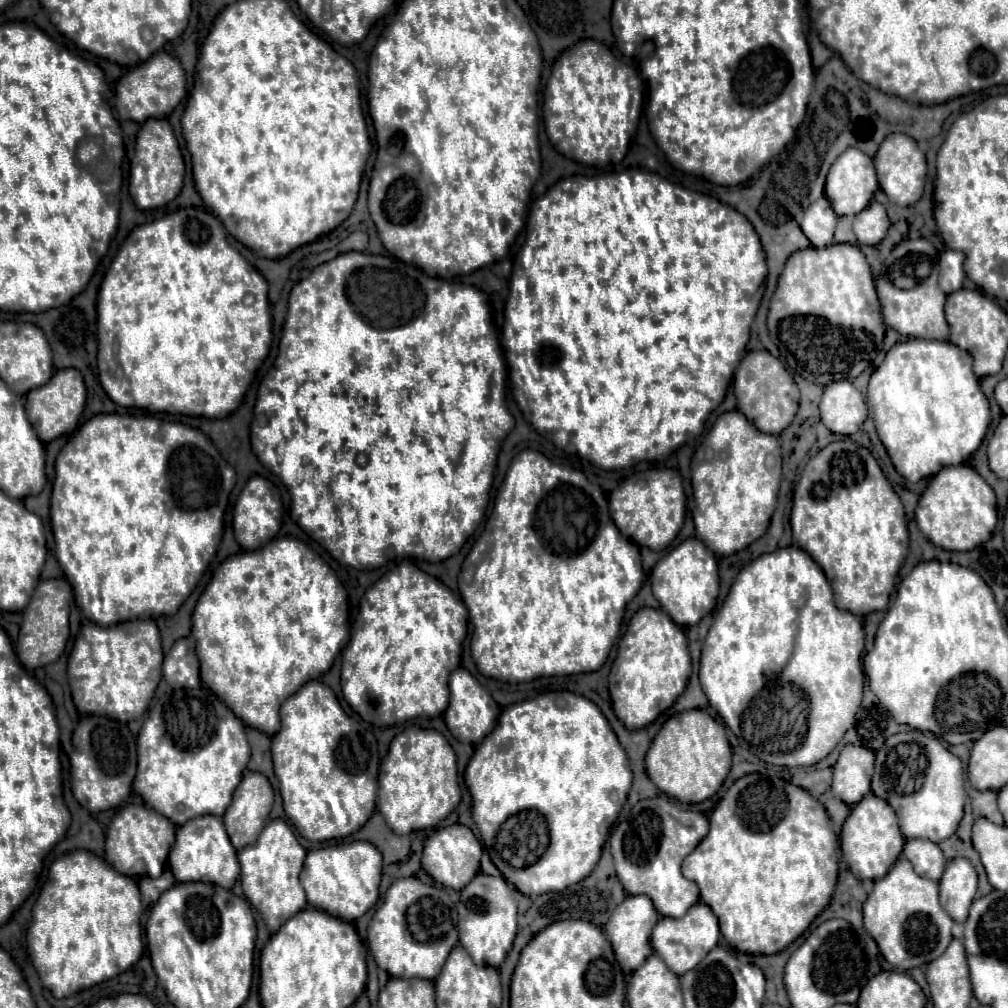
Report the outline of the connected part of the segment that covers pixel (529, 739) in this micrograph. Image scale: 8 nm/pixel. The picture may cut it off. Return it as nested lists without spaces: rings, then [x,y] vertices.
[[[548,692],[548,694],[540,694],[540,696],[532,698],[532,700],[524,700],[524,702],[512,704],[500,714],[494,732],[488,734],[484,738],[484,742],[480,742],[476,746],[476,752],[474,752],[474,756],[470,758],[470,762],[466,766],[464,780],[466,780],[466,784],[470,788],[470,794],[472,794],[472,818],[474,818],[476,826],[478,826],[478,830],[480,830],[482,842],[484,842],[492,862],[504,874],[504,878],[512,886],[518,888],[520,894],[532,896],[532,894],[560,892],[560,890],[584,880],[594,870],[594,866],[600,860],[602,846],[604,846],[604,842],[608,838],[608,830],[614,824],[614,820],[618,818],[618,814],[622,810],[622,804],[626,802],[628,790],[632,786],[632,770],[630,770],[626,752],[620,746],[614,730],[610,728],[608,720],[604,718],[604,714],[600,712],[600,708],[594,702],[590,702],[584,696],[572,694],[572,692],[560,692],[560,706],[558,706],[558,694],[556,692]]]

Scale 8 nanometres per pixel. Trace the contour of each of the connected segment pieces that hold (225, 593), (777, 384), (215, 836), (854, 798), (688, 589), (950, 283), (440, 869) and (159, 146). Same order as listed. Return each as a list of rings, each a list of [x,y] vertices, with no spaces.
[[[283,536],[277,537],[268,542],[266,546],[252,550],[252,552],[240,552],[230,556],[228,560],[224,560],[220,564],[220,568],[214,572],[210,584],[206,586],[204,594],[200,596],[194,614],[192,614],[192,636],[196,640],[196,654],[200,658],[200,678],[202,682],[248,726],[272,736],[276,734],[276,730],[280,730],[280,716],[278,710],[282,706],[282,702],[292,696],[304,682],[310,680],[318,680],[324,672],[330,670],[336,654],[342,650],[342,646],[348,642],[350,638],[350,630],[348,630],[348,600],[346,600],[346,590],[342,586],[342,582],[338,580],[336,572],[302,540],[294,537]]]
[[[768,350],[748,352],[746,358],[740,362],[734,374],[734,396],[738,400],[738,410],[758,430],[764,430],[764,434],[772,434],[772,436],[778,436],[784,428],[790,426],[790,422],[796,416],[798,400],[800,400],[800,392],[792,376],[786,372],[784,364],[778,358],[774,358]]]
[[[198,816],[176,830],[176,844],[168,858],[170,870],[178,882],[208,882],[224,888],[232,888],[240,876],[240,864],[236,850],[224,830],[224,822],[218,816]]]
[[[848,744],[840,750],[840,758],[834,764],[832,794],[848,806],[868,796],[870,780],[874,774],[874,752],[864,746]]]
[[[688,538],[654,566],[650,582],[652,592],[660,602],[660,608],[678,626],[696,626],[716,606],[719,592],[718,562],[714,553],[704,546],[702,540]]]
[[[946,248],[940,254],[940,280],[938,282],[944,294],[952,294],[962,288],[962,282],[964,282],[962,262],[964,262],[964,254],[958,250]]]
[[[454,824],[448,828],[440,828],[436,830],[424,844],[424,852],[422,852],[422,868],[440,884],[454,888],[454,890],[462,890],[480,870],[480,856],[482,856],[482,846],[476,840],[476,836],[472,834],[472,830],[468,826],[462,824]]]
[[[150,118],[142,124],[136,138],[135,155],[131,160],[129,193],[143,210],[157,208],[172,202],[184,182],[186,166],[172,126],[164,118]]]

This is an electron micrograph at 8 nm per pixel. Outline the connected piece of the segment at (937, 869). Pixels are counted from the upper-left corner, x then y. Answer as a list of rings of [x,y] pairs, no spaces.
[[[920,838],[906,840],[902,856],[912,862],[914,870],[920,876],[932,878],[932,880],[940,880],[940,874],[944,872],[944,866],[946,866],[946,858],[942,850],[938,848],[938,844],[930,840],[920,840]]]

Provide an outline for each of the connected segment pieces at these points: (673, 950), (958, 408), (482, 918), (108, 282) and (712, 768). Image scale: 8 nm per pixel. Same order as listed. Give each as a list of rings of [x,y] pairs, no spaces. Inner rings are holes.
[[[694,904],[682,918],[660,918],[652,932],[652,948],[674,974],[682,976],[692,970],[704,958],[704,954],[708,954],[708,950],[718,944],[718,938],[718,918],[706,904]]]
[[[912,338],[894,344],[870,378],[868,406],[872,410],[880,442],[884,444],[898,474],[908,482],[930,478],[944,466],[964,464],[978,450],[992,422],[988,398],[980,390],[980,380],[972,374],[972,356],[950,342],[938,340]]]
[[[478,874],[462,892],[458,904],[460,944],[470,952],[478,966],[498,968],[512,948],[516,936],[516,900],[504,878]]]
[[[182,208],[165,214],[160,220],[150,224],[136,226],[126,242],[122,244],[120,252],[116,254],[112,266],[108,268],[100,292],[98,292],[98,370],[100,370],[100,384],[106,394],[120,406],[126,408],[146,408],[152,412],[170,412],[170,414],[188,414],[188,416],[204,416],[204,418],[226,418],[232,414],[250,382],[248,378],[254,374],[267,358],[272,344],[272,324],[270,304],[268,304],[268,284],[260,272],[250,266],[244,256],[234,250],[226,240],[226,230],[216,216],[202,208]]]
[[[686,710],[674,718],[670,718],[662,730],[656,734],[648,754],[646,754],[646,772],[652,778],[652,782],[668,796],[672,796],[674,800],[682,802],[682,804],[700,804],[708,798],[712,798],[722,782],[726,780],[728,772],[732,766],[732,748],[728,744],[726,732],[722,724],[716,724],[716,720],[704,712],[704,710]]]

